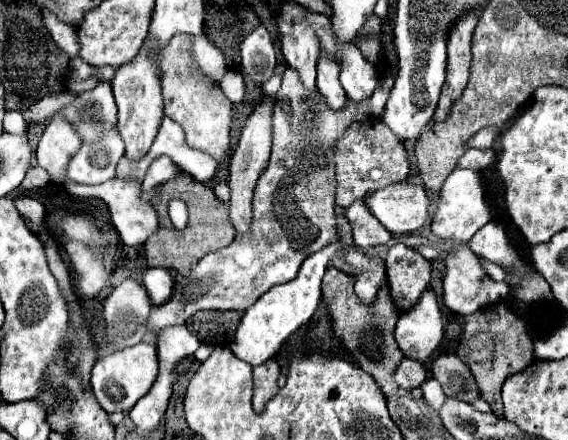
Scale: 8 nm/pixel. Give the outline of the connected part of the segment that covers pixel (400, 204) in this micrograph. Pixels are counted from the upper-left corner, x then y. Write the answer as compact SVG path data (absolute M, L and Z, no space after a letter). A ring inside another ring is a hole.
M393 183L365 197L367 209L393 235L417 231L429 213L425 189L415 183Z

